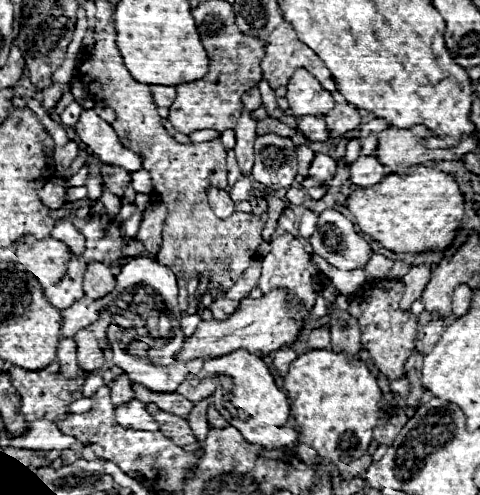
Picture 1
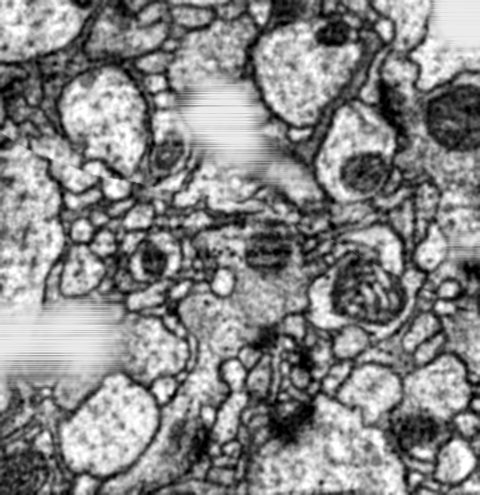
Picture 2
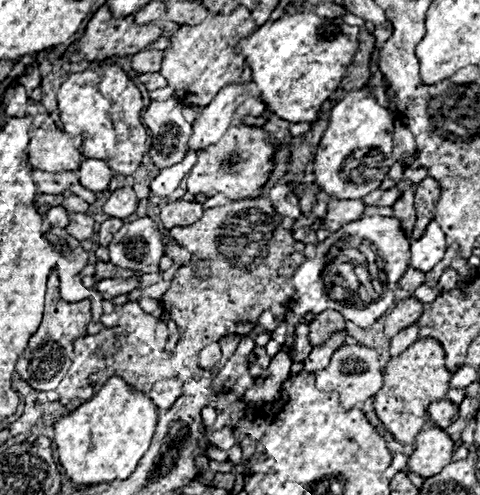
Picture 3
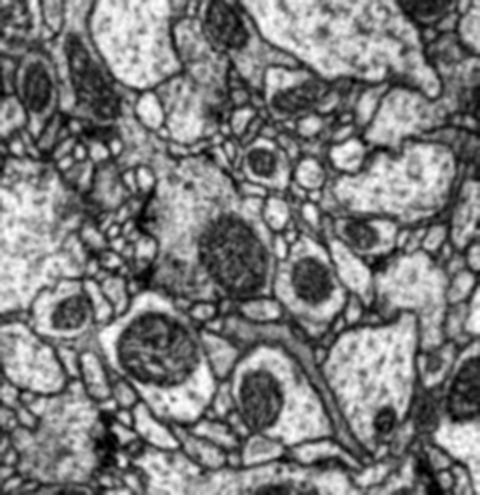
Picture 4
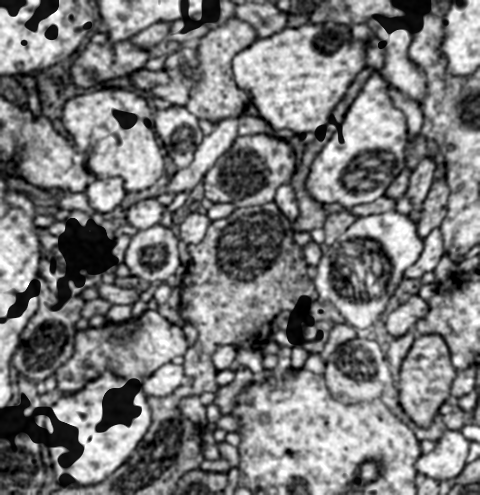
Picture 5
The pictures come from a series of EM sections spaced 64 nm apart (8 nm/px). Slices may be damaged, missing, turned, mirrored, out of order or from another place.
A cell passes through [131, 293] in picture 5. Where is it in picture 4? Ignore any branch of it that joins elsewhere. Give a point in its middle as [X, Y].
[238, 123]

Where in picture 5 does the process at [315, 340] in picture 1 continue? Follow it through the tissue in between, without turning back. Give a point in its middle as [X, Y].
[249, 125]

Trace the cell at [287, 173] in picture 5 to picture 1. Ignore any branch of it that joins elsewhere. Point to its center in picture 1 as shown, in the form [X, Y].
[285, 264]

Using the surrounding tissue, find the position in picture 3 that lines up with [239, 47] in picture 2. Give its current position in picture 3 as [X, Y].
[238, 44]

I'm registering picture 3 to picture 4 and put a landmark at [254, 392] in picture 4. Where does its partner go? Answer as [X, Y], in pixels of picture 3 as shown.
[357, 173]

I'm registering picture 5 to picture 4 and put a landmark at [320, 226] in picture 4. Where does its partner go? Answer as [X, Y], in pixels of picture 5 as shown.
[190, 183]

